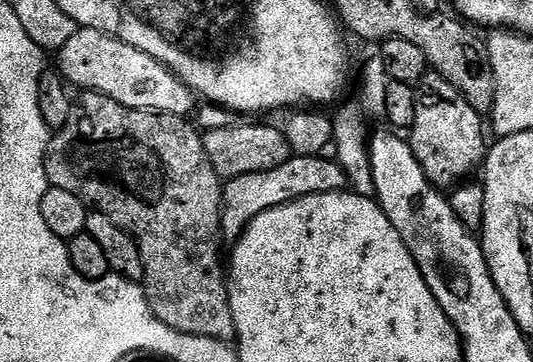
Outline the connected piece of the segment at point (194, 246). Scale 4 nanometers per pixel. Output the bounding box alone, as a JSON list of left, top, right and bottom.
[44,91,236,344]

